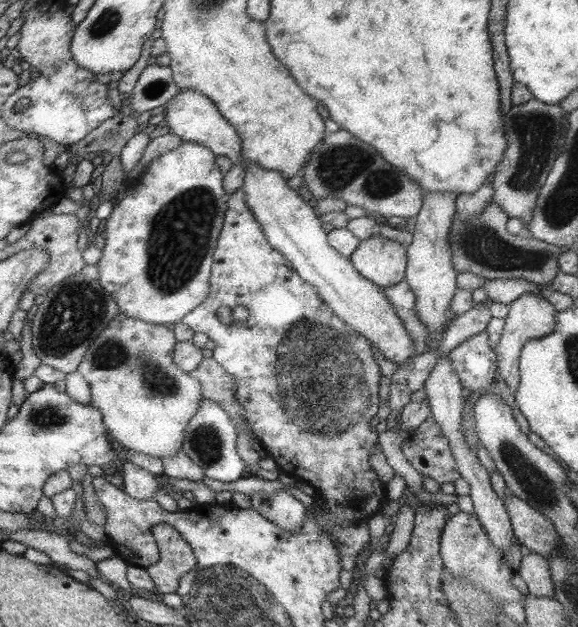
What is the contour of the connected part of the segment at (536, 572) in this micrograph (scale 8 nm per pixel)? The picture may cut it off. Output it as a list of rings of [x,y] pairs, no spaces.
[[[531,552],[527,557],[523,557],[518,574],[533,597],[554,597],[555,584],[544,556]]]

